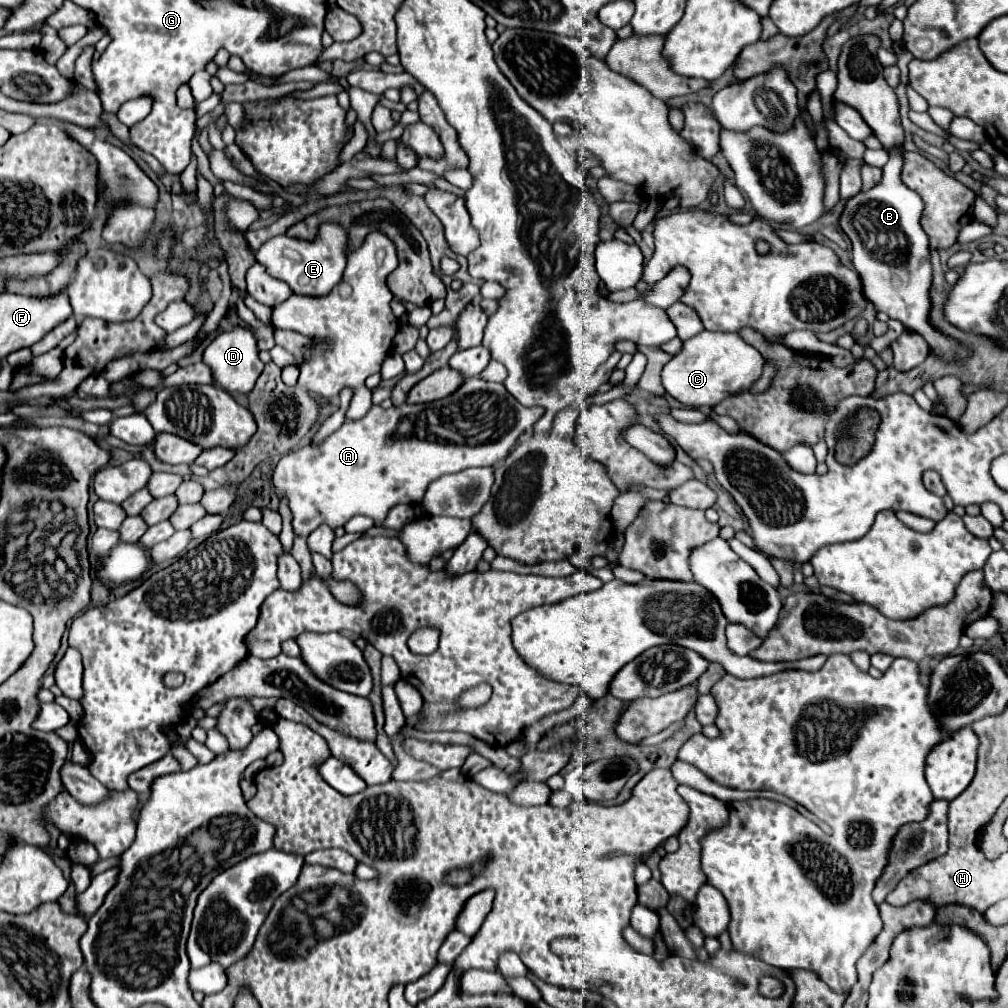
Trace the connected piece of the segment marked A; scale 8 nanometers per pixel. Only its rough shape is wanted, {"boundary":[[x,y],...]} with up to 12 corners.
{"boundary":[[471,377],[283,455],[295,535],[381,525],[543,417]]}

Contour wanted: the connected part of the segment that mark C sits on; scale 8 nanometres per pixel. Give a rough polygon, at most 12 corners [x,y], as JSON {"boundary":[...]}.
{"boundary":[[701,331],[663,367],[665,391],[713,407],[749,391],[763,355],[739,333]]}

